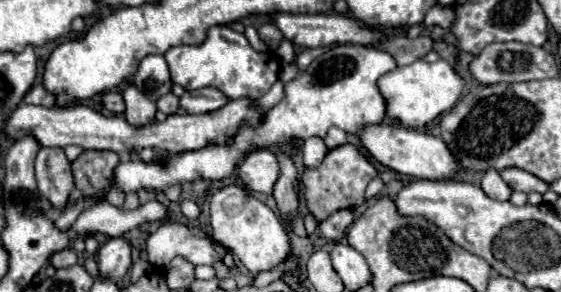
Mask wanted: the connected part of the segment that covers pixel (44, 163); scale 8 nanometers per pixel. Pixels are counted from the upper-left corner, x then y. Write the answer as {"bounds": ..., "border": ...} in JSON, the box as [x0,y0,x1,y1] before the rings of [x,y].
{"bounds":[36,148,74,210],"border":[[[42,148],[36,156],[36,184],[38,192],[48,198],[54,208],[62,210],[74,188],[70,160],[62,148]]]}

